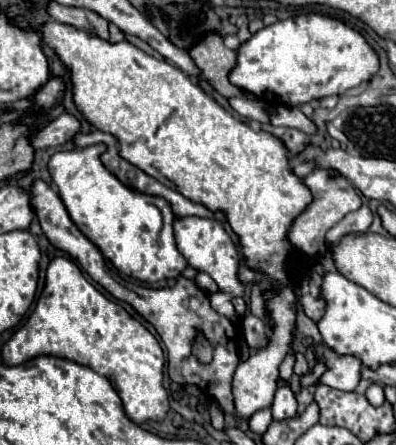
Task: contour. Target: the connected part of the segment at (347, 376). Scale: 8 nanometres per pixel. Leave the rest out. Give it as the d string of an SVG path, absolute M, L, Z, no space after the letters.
M321 345L317 349L317 357L321 363L327 365L327 373L321 377L321 383L339 389L339 391L353 391L361 379L361 361L355 357L341 357L335 351Z

